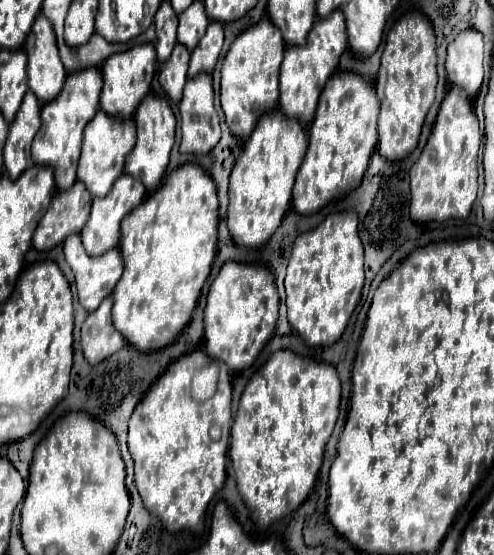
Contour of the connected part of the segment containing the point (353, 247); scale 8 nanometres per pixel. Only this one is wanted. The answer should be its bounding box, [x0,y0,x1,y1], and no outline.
[285,211,365,347]

